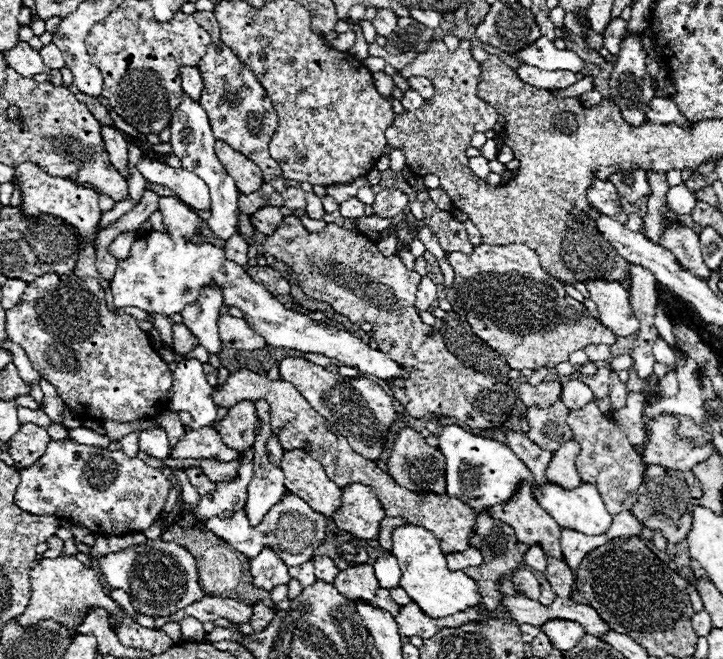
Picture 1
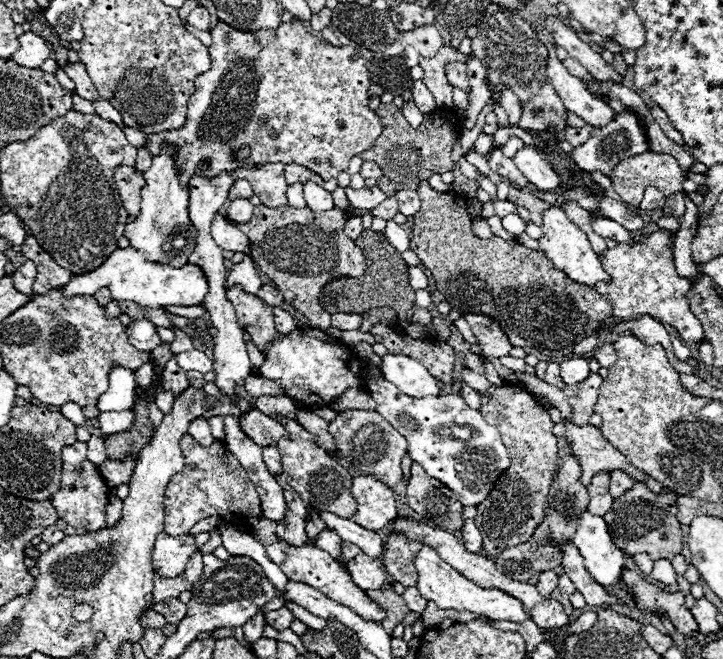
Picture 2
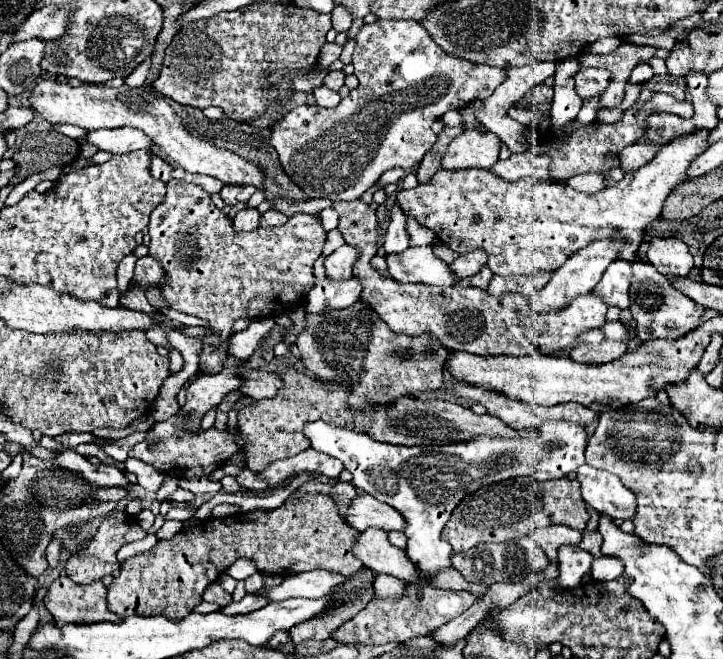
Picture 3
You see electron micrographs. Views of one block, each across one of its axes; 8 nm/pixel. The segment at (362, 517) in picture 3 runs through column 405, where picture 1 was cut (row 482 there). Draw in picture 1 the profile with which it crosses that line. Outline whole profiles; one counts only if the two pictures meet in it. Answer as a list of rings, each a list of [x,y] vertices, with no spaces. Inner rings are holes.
[[[522,482],[508,502],[488,508],[488,514],[510,524],[516,530],[516,538],[520,542],[528,546],[538,544],[546,556],[562,560],[560,526],[546,510],[538,506],[528,482]]]

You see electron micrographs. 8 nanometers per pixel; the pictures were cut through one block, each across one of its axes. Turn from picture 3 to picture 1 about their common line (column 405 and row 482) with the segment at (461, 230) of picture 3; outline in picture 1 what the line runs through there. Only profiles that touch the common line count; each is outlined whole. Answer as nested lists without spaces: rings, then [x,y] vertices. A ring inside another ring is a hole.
[[[186,468],[184,472],[186,472],[190,484],[196,488],[198,494],[206,494],[206,492],[212,492],[212,490],[216,488],[216,484],[210,482],[210,480],[202,474],[202,470],[198,470],[198,468]]]

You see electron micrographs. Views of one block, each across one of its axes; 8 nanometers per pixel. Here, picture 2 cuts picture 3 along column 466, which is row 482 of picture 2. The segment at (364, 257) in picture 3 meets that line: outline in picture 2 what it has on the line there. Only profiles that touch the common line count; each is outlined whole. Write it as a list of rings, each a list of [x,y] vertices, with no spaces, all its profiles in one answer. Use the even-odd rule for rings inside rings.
[[[282,438],[276,446],[282,454],[282,472],[286,474],[288,486],[294,488],[306,504],[318,510],[332,512],[340,518],[352,518],[356,514],[356,500],[352,496],[352,476],[334,456],[330,456],[316,442],[300,438]]]

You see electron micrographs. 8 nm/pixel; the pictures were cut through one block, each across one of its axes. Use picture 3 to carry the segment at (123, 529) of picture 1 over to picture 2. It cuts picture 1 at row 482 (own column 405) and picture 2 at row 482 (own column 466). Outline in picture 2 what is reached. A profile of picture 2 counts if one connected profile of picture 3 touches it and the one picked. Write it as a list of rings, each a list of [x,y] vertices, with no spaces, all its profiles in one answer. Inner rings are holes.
[[[74,442],[62,448],[64,460],[64,476],[60,490],[52,496],[52,504],[58,516],[72,528],[86,528],[86,530],[102,530],[104,528],[104,508],[108,504],[108,486],[100,476],[98,468],[86,458],[86,444]]]

